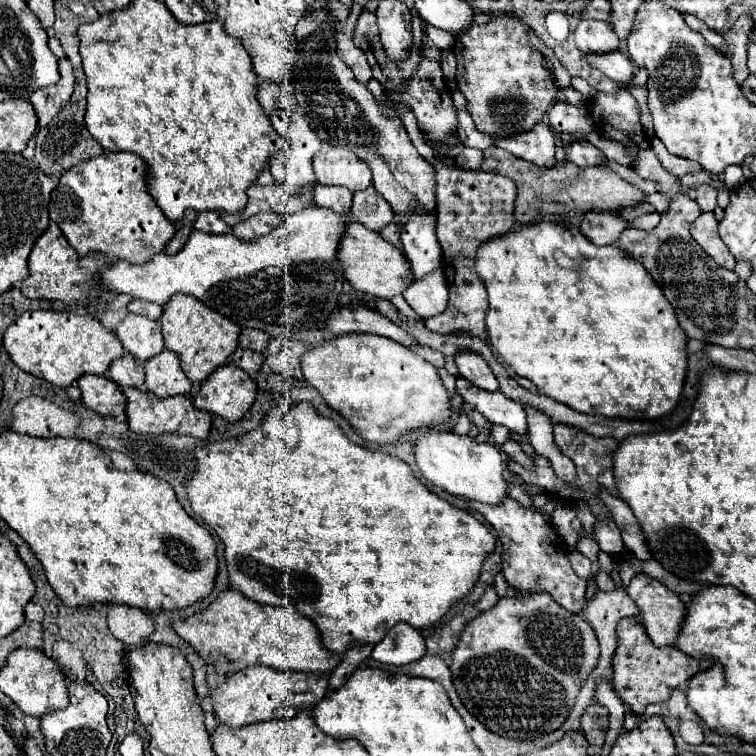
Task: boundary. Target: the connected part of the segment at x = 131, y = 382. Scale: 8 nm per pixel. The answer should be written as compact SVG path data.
M124 355L110 365L108 379L118 383L122 389L144 387L144 365L136 357Z

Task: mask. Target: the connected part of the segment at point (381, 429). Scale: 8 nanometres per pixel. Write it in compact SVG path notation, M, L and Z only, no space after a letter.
M362 333L340 335L304 353L300 365L304 379L322 395L322 399L330 405L330 409L344 415L348 423L356 429L356 433L372 443L384 445L402 441L402 437L408 435L412 429L436 427L440 423L446 423L452 415L450 395L440 381L438 369L432 363L408 351L404 345L380 335L362 335Z

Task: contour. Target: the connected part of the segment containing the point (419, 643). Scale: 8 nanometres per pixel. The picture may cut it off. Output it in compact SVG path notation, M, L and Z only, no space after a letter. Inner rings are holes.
M406 623L394 625L386 633L386 637L372 649L372 659L380 661L380 663L396 665L396 667L414 663L414 661L422 659L424 655L426 655L424 637L420 635L418 629L414 629Z

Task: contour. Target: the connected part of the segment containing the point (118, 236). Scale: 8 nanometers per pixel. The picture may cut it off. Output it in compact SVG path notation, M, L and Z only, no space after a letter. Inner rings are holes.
M104 153L70 167L52 191L48 211L78 255L96 251L116 261L146 263L174 237L174 225L150 197L132 153Z

